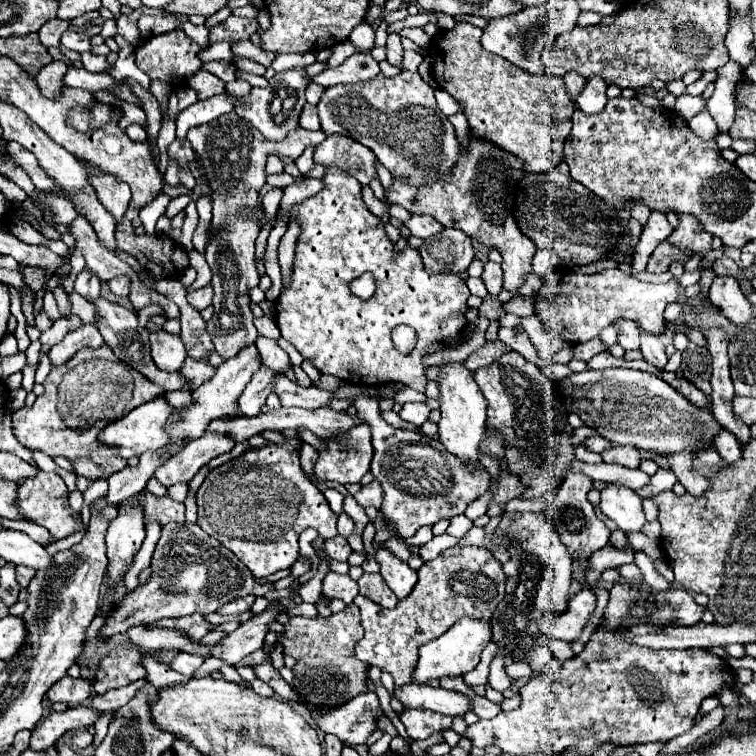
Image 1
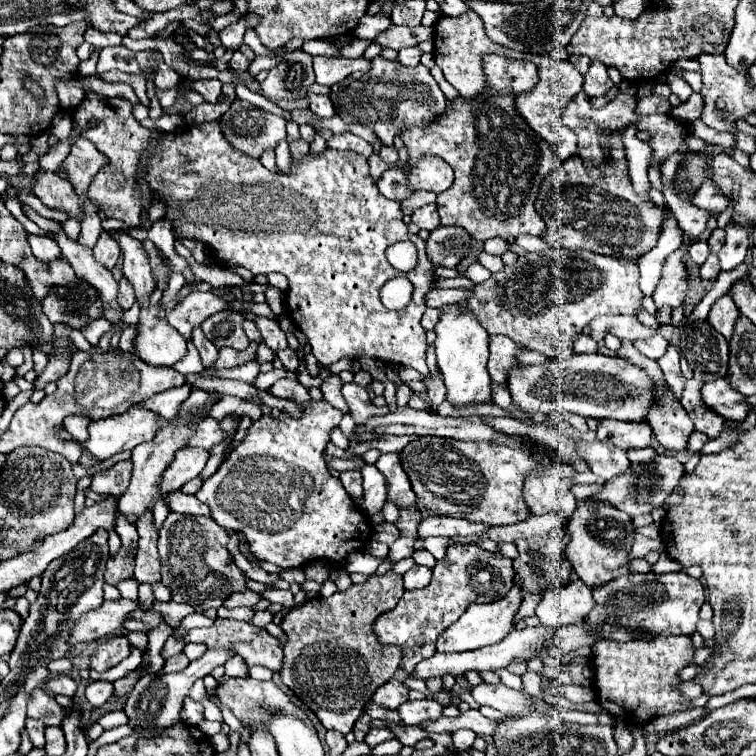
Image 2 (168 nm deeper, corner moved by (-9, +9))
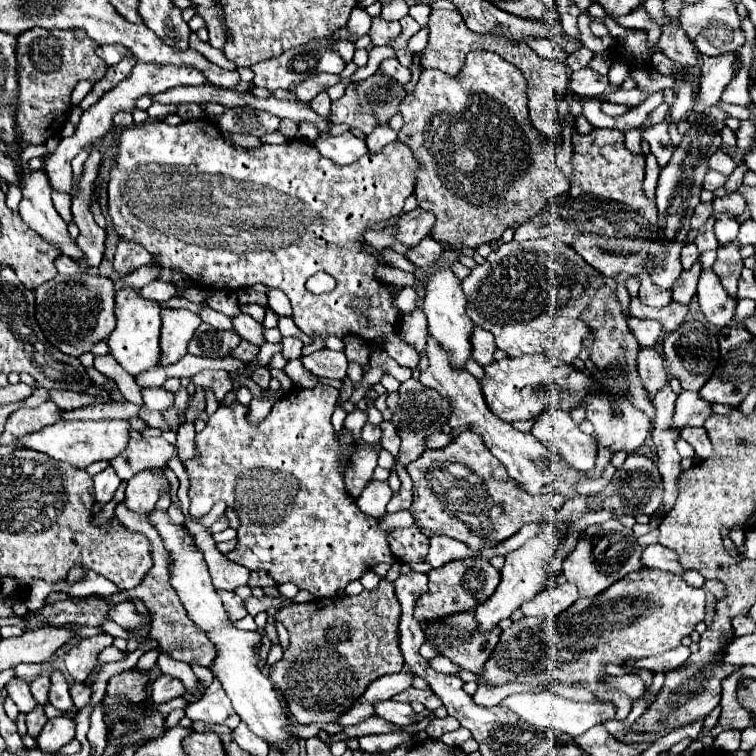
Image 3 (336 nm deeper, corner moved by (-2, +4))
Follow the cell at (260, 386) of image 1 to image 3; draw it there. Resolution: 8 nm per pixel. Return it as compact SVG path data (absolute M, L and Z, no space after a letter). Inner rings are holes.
M284 337L282 339L282 355L286 361L300 357L300 349L302 349L302 341L296 337Z

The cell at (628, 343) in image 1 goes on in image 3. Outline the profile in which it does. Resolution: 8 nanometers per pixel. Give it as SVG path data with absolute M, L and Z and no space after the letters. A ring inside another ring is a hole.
M656 345L642 347L638 351L638 371L642 381L646 383L646 389L650 391L650 397L654 397L658 387L662 387L662 383L666 383L668 379L664 355Z

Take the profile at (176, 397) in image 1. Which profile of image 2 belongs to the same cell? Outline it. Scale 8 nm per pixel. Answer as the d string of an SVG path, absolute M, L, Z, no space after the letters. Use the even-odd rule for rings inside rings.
M183 384L181 388L175 388L175 390L167 390L167 392L161 392L145 402L141 402L141 408L145 410L151 410L163 418L175 418L181 404L187 400L187 390L191 386L189 384Z

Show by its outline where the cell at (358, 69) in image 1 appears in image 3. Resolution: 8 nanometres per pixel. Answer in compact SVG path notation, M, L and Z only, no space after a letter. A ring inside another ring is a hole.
M318 73L318 75L306 79L304 83L300 83L298 87L292 87L292 91L298 95L298 99L300 99L302 103L310 103L310 99L314 99L316 93L320 93L320 91L324 91L326 87L336 85L336 83L340 83L340 81L342 81L340 75Z

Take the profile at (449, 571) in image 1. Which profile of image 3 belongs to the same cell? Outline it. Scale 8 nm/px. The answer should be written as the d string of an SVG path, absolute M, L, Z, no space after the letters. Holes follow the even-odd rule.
M460 559L450 561L428 573L428 593L420 595L414 605L414 619L420 625L430 625L454 613L464 613L476 609L480 603L492 597L500 583L500 571L494 569L484 559Z

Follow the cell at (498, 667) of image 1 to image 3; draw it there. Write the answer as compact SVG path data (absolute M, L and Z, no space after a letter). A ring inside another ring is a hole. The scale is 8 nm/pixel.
M646 569L634 571L626 577L622 577L618 583L610 585L606 591L590 597L590 599L578 599L574 607L566 609L562 615L554 619L534 619L524 617L518 623L512 623L506 631L502 631L498 647L494 649L494 655L490 657L490 663L486 663L486 671L482 673L482 679L486 679L492 685L506 685L512 681L518 683L532 683L538 687L550 687L554 679L570 685L570 683L582 683L586 689L590 689L598 699L602 701L632 701L628 695L612 691L604 677L604 663L624 663L626 659L642 659L650 655L660 655L664 651L676 649L682 641L682 637L690 635L694 631L694 625L704 621L704 591L698 587L690 587L682 577L658 569Z

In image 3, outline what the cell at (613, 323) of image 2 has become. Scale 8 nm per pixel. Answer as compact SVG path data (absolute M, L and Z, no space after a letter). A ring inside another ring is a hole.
M630 317L630 319L628 319L628 327L630 327L630 331L632 331L634 337L636 337L636 341L638 341L642 347L656 345L658 339L660 339L660 335L662 335L660 323L650 321L650 319Z

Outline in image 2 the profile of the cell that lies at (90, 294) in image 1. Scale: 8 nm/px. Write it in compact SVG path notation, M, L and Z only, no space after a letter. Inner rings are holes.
M101 232L97 244L93 246L93 254L101 264L105 264L107 268L113 268L121 254L121 248L117 246L117 240L109 232Z

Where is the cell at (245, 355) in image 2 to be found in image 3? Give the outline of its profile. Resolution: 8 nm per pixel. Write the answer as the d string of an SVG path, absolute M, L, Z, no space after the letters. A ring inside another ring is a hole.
M242 341L230 355L232 355L234 359L240 359L240 361L244 361L244 363L250 363L250 361L256 357L256 353L258 353L258 347L254 347L252 343Z

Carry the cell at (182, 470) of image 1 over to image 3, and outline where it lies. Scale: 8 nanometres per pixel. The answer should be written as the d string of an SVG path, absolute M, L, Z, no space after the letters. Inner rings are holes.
M164 467L138 471L126 485L126 507L138 513L150 513L156 501L168 493L174 495L176 485L166 477Z

